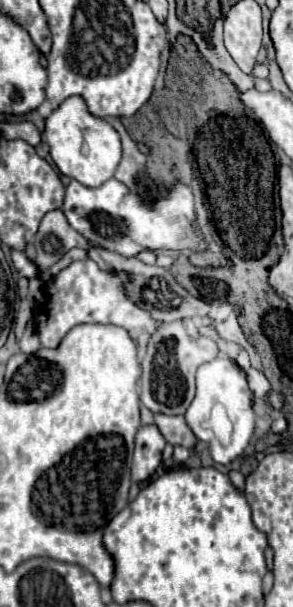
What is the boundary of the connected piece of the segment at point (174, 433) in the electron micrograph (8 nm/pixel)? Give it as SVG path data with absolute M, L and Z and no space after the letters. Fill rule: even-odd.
M154 414L154 422L156 422L158 430L162 432L162 436L166 438L166 442L170 442L172 446L184 446L190 450L196 444L196 436L184 422L184 416Z

